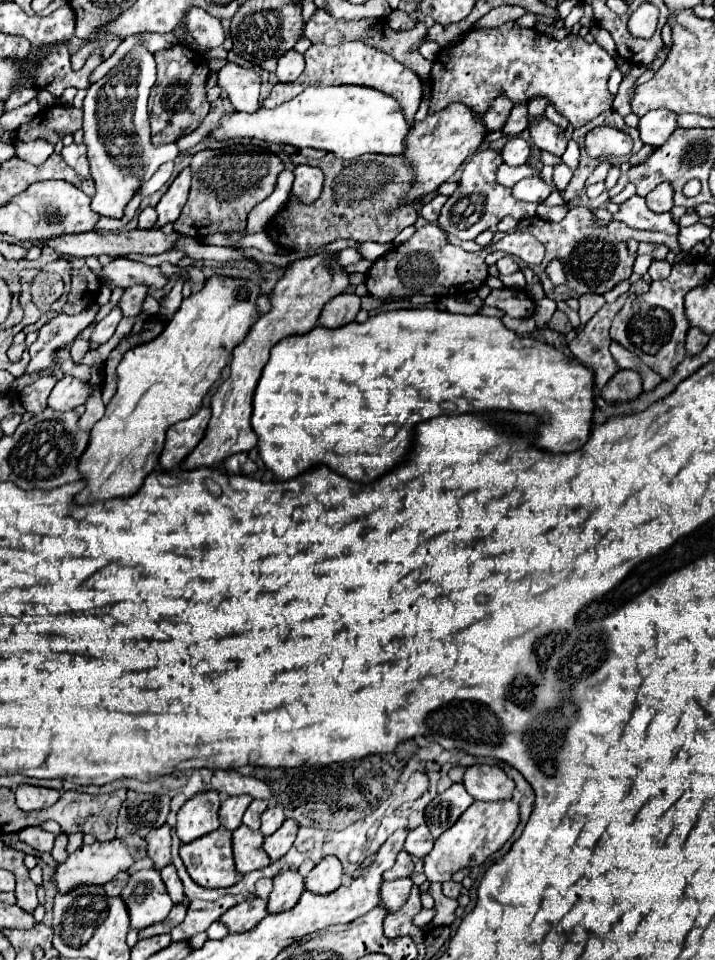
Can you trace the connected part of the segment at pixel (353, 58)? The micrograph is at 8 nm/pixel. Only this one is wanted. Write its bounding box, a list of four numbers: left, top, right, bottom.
[264,42,422,118]

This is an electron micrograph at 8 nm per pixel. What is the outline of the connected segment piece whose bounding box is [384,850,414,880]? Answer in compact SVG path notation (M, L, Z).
M402 850L402 852L398 854L398 858L396 858L396 864L394 864L390 870L386 870L384 880L396 880L396 878L410 876L410 874L412 874L412 870L414 870L412 856L410 856L406 850Z

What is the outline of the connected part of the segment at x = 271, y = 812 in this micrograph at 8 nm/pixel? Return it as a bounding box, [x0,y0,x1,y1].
[260,806,286,836]

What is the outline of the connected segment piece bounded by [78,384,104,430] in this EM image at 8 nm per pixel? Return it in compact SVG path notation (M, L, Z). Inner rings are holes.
M92 384L92 394L90 394L90 398L86 400L86 404L84 404L84 414L80 416L80 420L78 420L78 428L80 430L90 430L100 418L102 418L102 414L104 414L104 402L102 402L102 398L100 398L100 386L94 386Z

